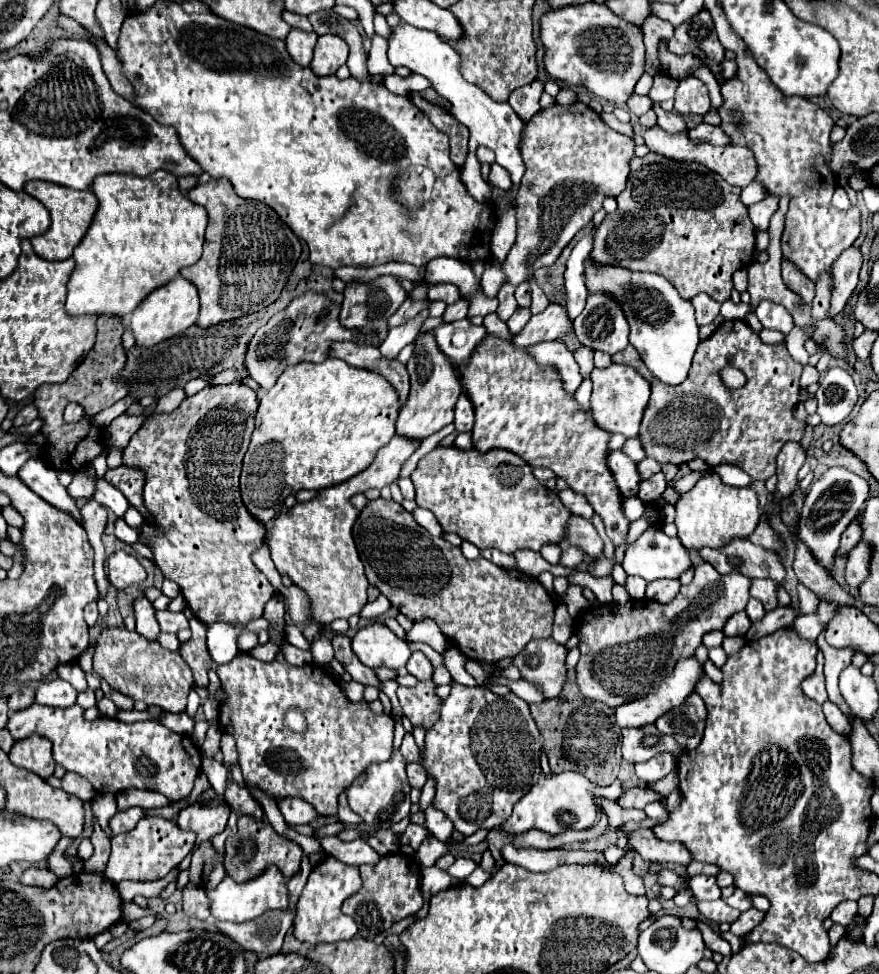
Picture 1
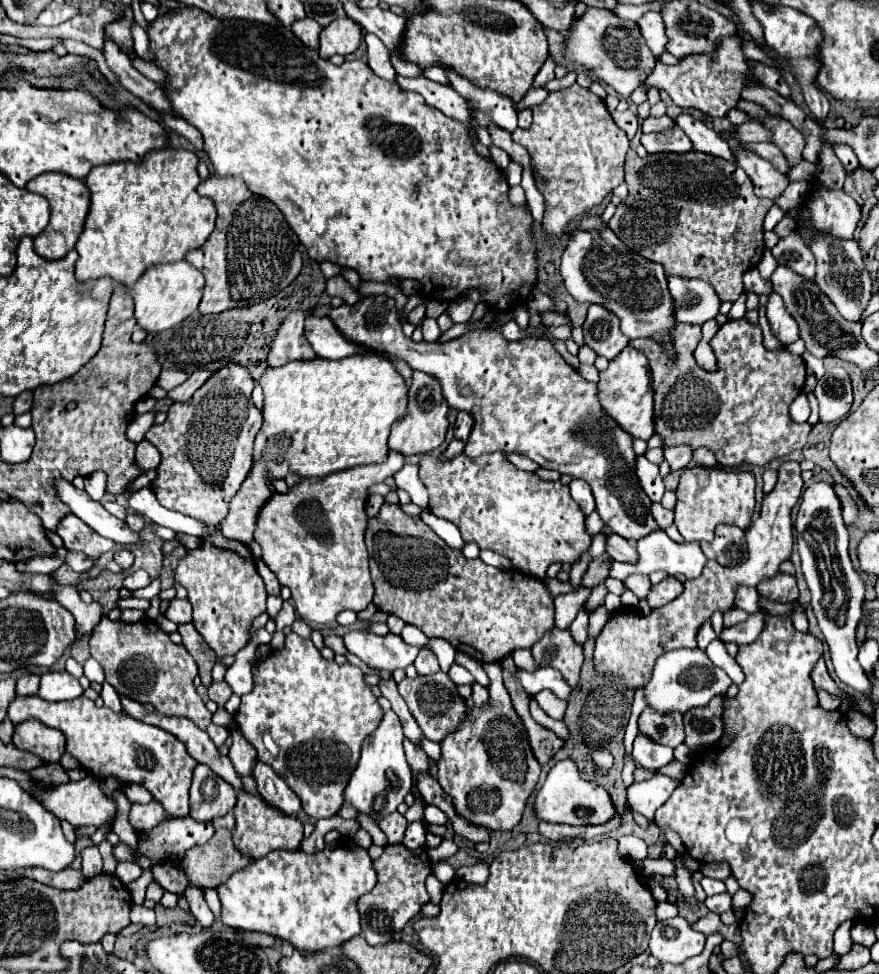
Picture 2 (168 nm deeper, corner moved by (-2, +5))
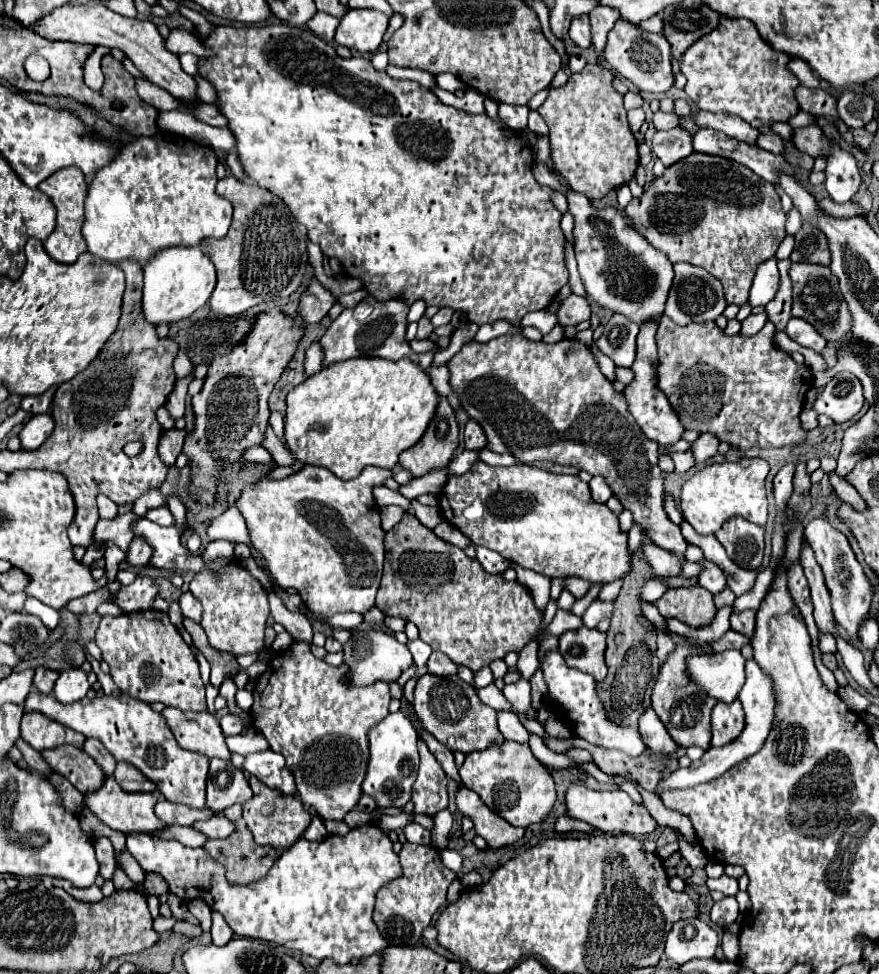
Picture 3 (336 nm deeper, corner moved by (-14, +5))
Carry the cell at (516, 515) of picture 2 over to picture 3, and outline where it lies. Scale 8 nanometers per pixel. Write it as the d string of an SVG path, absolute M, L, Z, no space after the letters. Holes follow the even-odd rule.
M477 461L465 475L449 479L439 496L439 507L449 511L447 522L455 525L475 545L497 551L505 559L549 579L581 577L595 585L607 585L631 573L627 531L621 529L619 517L607 505L591 499L589 485L577 475L557 475L523 463L511 467L491 467Z

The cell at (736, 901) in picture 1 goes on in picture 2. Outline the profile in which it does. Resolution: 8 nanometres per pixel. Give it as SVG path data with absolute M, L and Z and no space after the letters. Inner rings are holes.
M719 893L719 895L707 897L705 905L709 907L709 911L721 915L721 913L725 913L725 911L729 911L733 907L733 901L731 901L731 895L729 893Z

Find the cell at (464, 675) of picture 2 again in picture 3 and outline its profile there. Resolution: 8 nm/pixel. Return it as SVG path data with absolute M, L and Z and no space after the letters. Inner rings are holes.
M483 667L483 669L475 671L475 685L477 685L477 689L487 687L489 683L493 683L493 673L491 673L489 667Z

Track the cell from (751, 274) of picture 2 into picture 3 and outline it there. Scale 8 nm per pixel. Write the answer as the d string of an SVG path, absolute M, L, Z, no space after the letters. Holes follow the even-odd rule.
M791 259L779 261L779 271L781 271L781 287L771 303L767 303L765 313L767 319L777 327L777 331L783 331L787 327L787 321L791 319L791 279L787 275L791 267Z

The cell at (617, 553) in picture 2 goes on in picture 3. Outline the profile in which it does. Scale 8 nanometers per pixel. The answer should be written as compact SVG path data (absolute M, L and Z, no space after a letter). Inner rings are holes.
M645 545L643 557L653 567L655 575L659 575L659 577L681 577L683 559L677 557L675 553L669 553L657 545Z

